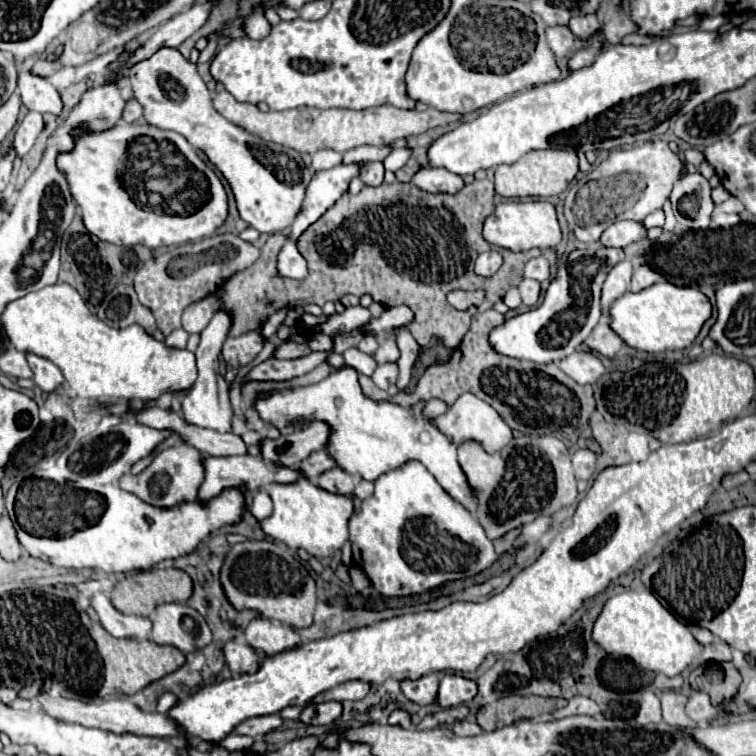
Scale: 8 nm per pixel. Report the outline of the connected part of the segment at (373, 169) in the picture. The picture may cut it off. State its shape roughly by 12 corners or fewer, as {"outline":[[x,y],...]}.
{"outline":[[361,163],[361,181],[381,185],[383,163]]}

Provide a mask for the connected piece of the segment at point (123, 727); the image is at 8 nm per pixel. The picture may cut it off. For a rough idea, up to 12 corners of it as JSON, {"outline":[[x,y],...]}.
{"outline":[[129,699],[83,703],[37,701],[57,721],[111,733],[173,739],[181,731],[169,715],[145,713]]}

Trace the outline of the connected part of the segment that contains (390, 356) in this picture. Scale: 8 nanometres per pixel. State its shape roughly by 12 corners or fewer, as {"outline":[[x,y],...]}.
{"outline":[[383,337],[373,353],[377,363],[397,361],[395,337]]}

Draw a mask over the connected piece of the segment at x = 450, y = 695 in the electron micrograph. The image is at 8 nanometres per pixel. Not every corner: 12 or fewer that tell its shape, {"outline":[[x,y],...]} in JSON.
{"outline":[[455,673],[441,679],[437,703],[441,707],[471,701],[477,683]]}

